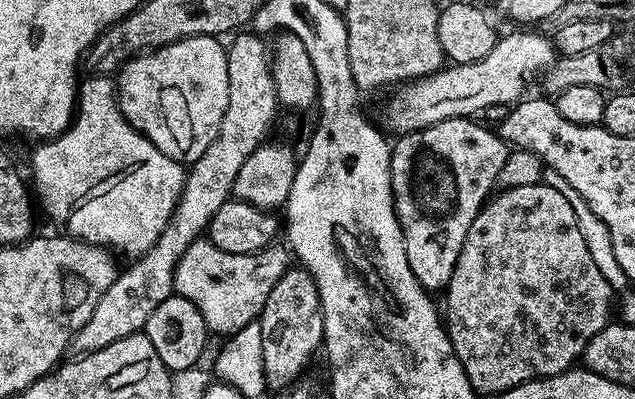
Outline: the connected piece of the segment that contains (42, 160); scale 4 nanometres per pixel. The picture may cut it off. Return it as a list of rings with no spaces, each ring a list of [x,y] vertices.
[[[111,76],[85,78],[78,85],[78,116],[59,137],[37,144],[40,146],[32,153],[32,177],[45,211],[52,217],[65,217],[71,236],[135,259],[151,249],[167,227],[184,189],[186,169],[181,162],[162,155],[148,137],[138,133],[120,114],[118,90]]]

